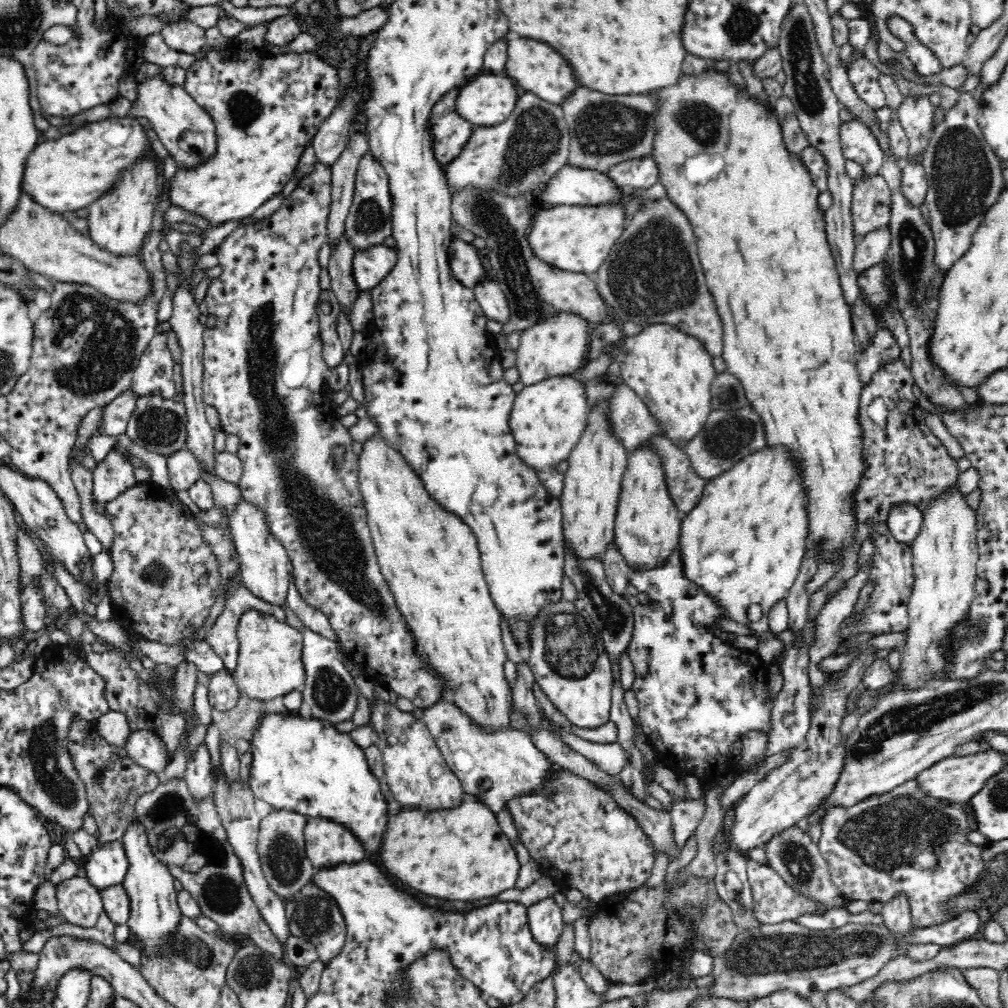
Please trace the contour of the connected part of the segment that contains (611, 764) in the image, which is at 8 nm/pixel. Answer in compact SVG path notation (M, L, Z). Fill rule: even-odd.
M556 728L558 736L576 752L583 754L588 760L600 765L606 773L618 775L626 762L626 754L622 747L614 743L597 743L582 739L571 733L569 728Z

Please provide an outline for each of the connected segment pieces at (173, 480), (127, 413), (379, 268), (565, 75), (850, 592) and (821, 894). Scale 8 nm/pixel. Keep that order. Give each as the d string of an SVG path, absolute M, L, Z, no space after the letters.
M186 448L167 457L167 469L170 484L177 491L192 488L201 478L198 461Z
M131 387L124 390L118 398L114 398L103 408L103 417L99 422L98 433L109 437L124 434L139 398L139 395Z
M380 243L356 249L353 256L352 276L361 291L374 288L394 268L395 249Z
M516 38L508 40L508 60L506 62L504 74L514 79L517 86L523 92L531 92L552 104L561 105L572 92L580 86L578 76L570 62L556 52L552 46L536 42L536 40L526 40L526 38Z
M865 568L849 578L841 589L827 598L816 618L817 644L809 650L809 679L810 686L817 691L828 675L820 670L820 660L832 656L840 646L839 630L840 621L853 612L858 601L860 590L867 584Z
M801 824L790 825L774 833L764 844L766 860L782 879L794 890L820 903L824 903L829 910L834 908L850 908L849 901L838 891L830 879L830 872L826 860L822 857L816 842L808 836L807 829Z

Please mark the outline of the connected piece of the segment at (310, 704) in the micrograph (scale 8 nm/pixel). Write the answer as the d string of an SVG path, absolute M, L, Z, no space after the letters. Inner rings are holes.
M302 624L304 645L302 661L306 667L306 684L303 688L303 702L299 714L304 718L317 718L333 725L352 720L354 712L358 710L358 687L352 678L353 673L346 670L342 663L342 655L338 651L337 643L324 638L306 624Z

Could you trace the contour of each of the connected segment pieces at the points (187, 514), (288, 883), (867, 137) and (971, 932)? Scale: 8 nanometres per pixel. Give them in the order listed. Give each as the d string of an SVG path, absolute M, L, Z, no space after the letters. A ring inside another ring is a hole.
M148 480L136 481L114 500L104 504L104 515L114 529L114 540L109 550L114 569L105 587L114 620L138 637L160 644L180 643L192 636L206 622L219 596L222 571L218 557L204 541L202 530L196 525L190 510L177 495Z
M273 809L270 814L263 818L259 824L259 835L257 838L257 852L262 864L262 873L270 886L270 889L282 902L290 902L301 889L314 880L317 869L306 857L306 842L304 838L304 827L307 821L294 811L284 809Z
M854 117L842 123L839 135L846 160L858 163L863 168L864 175L878 173L885 164L884 149L862 119Z
M969 911L959 918L942 922L938 926L931 926L915 930L914 943L927 943L942 945L944 948L953 946L960 941L965 941L979 936L982 931L982 918L978 912Z

